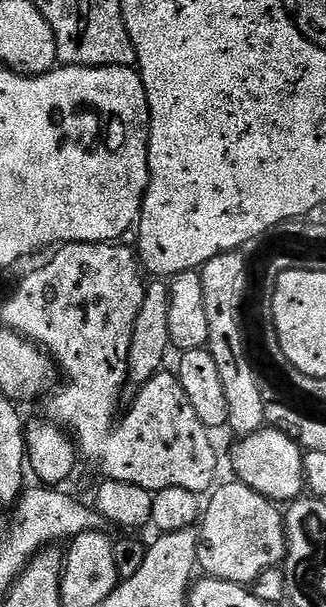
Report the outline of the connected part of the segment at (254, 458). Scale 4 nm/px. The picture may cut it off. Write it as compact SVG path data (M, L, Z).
M262 429L238 438L237 448L233 451L233 471L238 480L255 489L260 495L266 495L278 505L302 498L306 490L302 448L291 437L272 429Z

